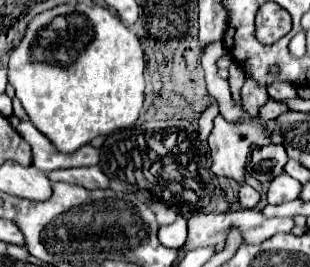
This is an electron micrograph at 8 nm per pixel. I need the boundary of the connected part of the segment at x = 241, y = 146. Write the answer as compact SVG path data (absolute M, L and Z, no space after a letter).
M216 117L214 129L208 137L208 145L212 151L212 173L222 175L234 181L244 181L246 177L246 161L252 143L268 145L270 131L264 125L242 123L234 125Z

